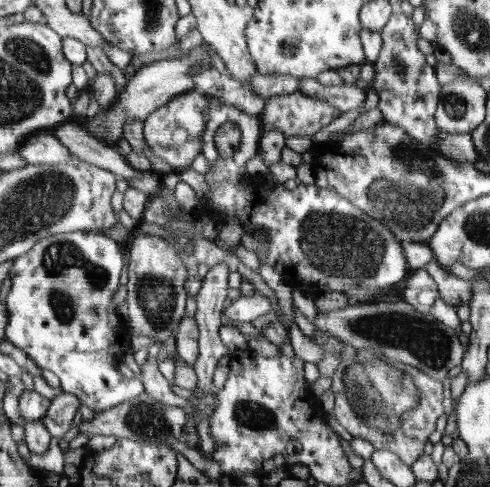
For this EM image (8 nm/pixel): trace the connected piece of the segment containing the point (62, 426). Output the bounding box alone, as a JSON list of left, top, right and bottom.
[40,392,81,438]

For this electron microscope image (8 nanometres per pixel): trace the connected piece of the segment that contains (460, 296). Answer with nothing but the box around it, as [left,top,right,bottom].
[422,260,472,307]

